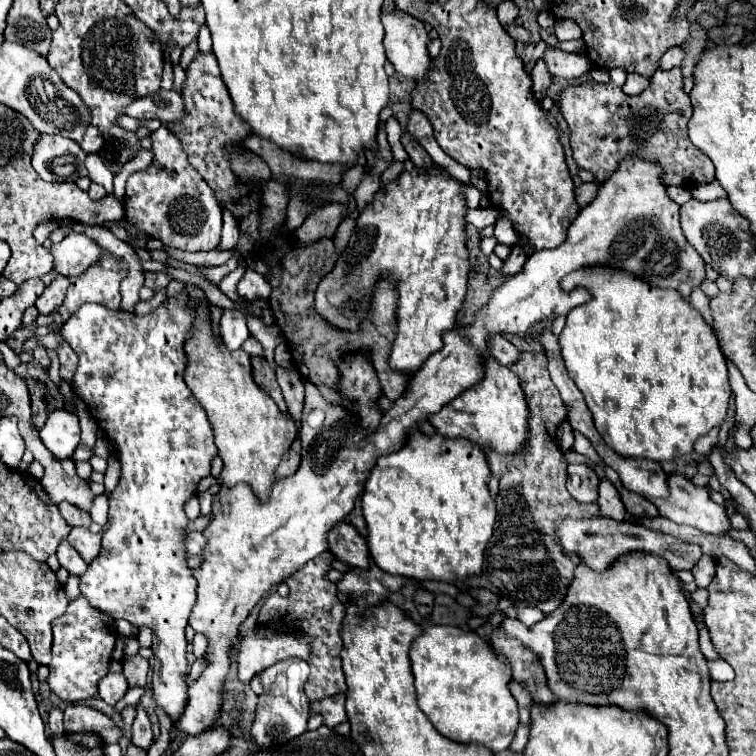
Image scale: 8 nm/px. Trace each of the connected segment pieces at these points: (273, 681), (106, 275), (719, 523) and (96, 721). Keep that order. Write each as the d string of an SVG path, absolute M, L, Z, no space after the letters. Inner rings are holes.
M286 658L262 670L264 694L258 696L256 722L252 724L252 738L256 740L258 748L288 742L306 730L306 722L310 716L310 700L304 694L304 682L308 680L308 674L310 666L306 660L300 658Z
M104 254L104 258L90 266L80 276L70 276L70 288L62 306L50 316L40 316L38 324L66 322L82 304L98 302L106 308L120 308L120 280L126 276L122 260L114 254Z
M674 472L668 476L668 484L670 484L670 496L666 500L652 500L660 512L660 516L676 522L676 524L688 524L688 526L694 526L706 534L712 534L712 536L728 536L728 532L732 530L732 524L730 524L730 518L726 514L726 508L712 502L710 496L708 496L708 490L706 488L698 488L694 486L688 478L684 478L682 474Z
M66 704L64 708L64 730L66 732L94 732L104 742L118 742L122 738L122 730L100 710L94 710L86 704Z

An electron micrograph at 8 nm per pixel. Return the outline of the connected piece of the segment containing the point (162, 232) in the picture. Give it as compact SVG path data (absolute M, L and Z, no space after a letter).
M160 126L156 132L152 132L152 150L154 162L146 170L130 174L126 182L124 218L146 232L150 238L158 238L162 244L190 252L214 250L220 242L222 208L200 206L200 202L218 202L214 190L208 186L208 182L204 182L200 172L192 168L184 148L180 146L180 140L174 138L168 128Z

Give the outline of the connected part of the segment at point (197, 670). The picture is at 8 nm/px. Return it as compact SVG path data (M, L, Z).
M205 656L201 657L200 659L197 658L194 663L191 666L190 674L187 677L187 684L188 686L191 686L192 683L198 679L200 674L204 671L206 668L206 659Z

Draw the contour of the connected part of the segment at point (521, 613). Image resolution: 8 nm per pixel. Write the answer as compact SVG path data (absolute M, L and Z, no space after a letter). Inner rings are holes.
M522 608L522 610L518 610L518 620L522 624L526 624L526 626L532 626L532 624L540 622L542 618L544 618L544 614L540 610L536 610L536 608Z

